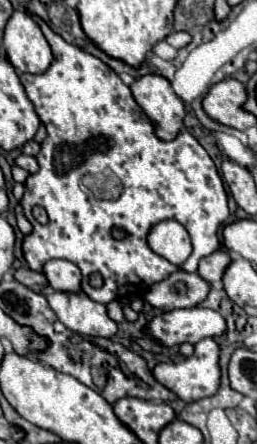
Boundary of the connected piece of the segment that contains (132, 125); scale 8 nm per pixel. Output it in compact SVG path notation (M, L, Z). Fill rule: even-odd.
M38 16L32 18L42 28L52 52L56 54L52 66L46 72L20 74L26 96L34 104L36 114L40 122L46 126L48 134L42 140L40 152L36 156L40 170L38 174L26 178L24 182L26 192L24 198L20 200L24 216L34 226L34 232L30 236L24 236L24 258L28 266L32 270L40 270L42 264L52 258L66 258L80 268L84 278L84 294L90 296L94 302L108 304L112 300L122 300L122 298L140 298L150 290L152 284L162 282L164 278L168 278L168 274L180 270L178 266L166 262L156 252L146 248L148 228L160 220L170 218L184 224L184 228L190 232L194 250L182 268L188 272L196 272L198 262L218 250L220 246L218 228L224 224L224 220L230 214L228 196L212 158L198 144L198 140L186 130L180 130L174 140L158 138L152 120L144 114L144 110L140 110L140 106L132 98L130 88L120 80L120 76L112 68L108 68L102 60L84 52L82 48L68 44L62 36L52 32L52 28L42 18ZM34 204L48 210L50 222L46 226L38 224L32 218ZM114 226L124 228L128 232L128 238L116 242L110 236L110 228ZM92 272L100 272L104 276L106 288L98 290L90 288L88 276Z

